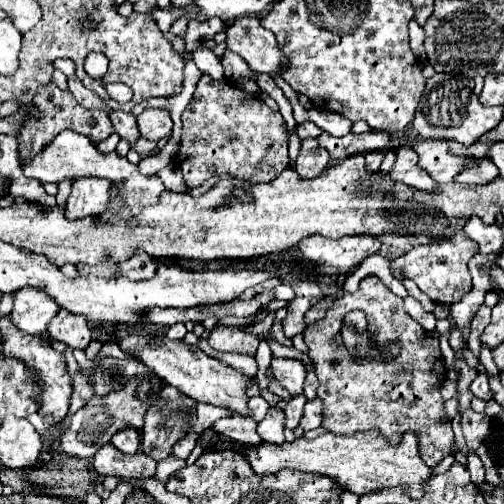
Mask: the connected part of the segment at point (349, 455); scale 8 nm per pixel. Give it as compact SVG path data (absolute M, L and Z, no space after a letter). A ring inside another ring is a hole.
M373 428L367 432L353 432L353 434L327 432L315 440L297 438L293 442L283 442L283 444L263 442L255 448L249 448L245 458L251 464L251 468L261 476L275 474L277 470L283 468L313 472L331 478L335 484L359 496L371 494L381 488L395 488L405 484L409 498L419 500L425 496L425 484L431 478L431 468L421 460L419 440L411 430L401 436L397 446L389 444L389 440L381 434L379 428Z

